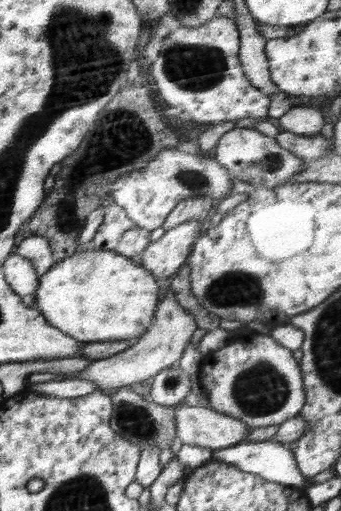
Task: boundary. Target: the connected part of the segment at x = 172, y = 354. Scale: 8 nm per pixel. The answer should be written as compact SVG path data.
M174 290L168 291L166 298L159 305L158 317L138 343L134 343L131 347L125 349L115 356L96 360L91 363L88 369L82 370L77 374L65 374L65 378L84 378L96 382L101 390L114 391L121 387L137 387L143 380L149 380L157 376L160 372L167 368L171 368L179 363L183 358L187 345L193 336L193 332L197 330L195 319L189 315L189 311L176 299Z

